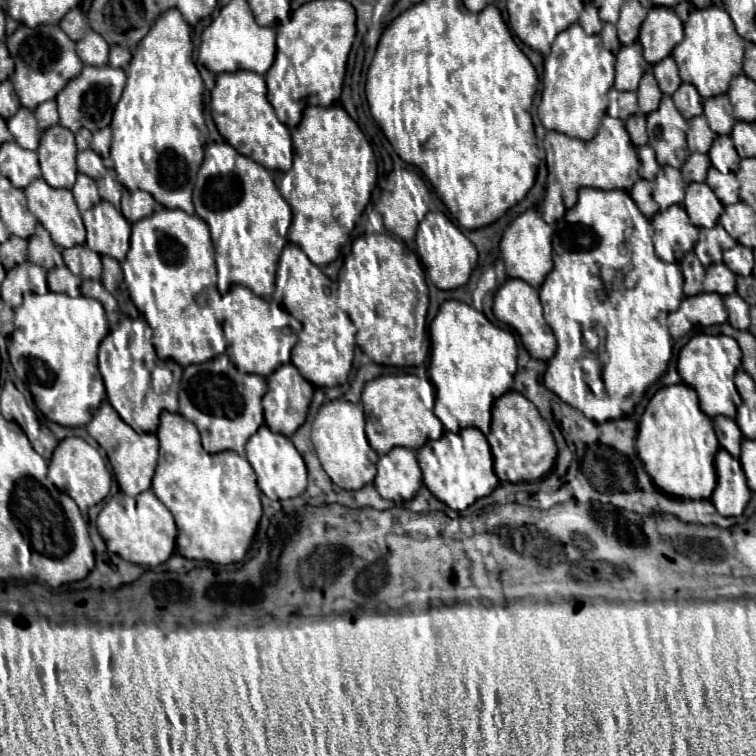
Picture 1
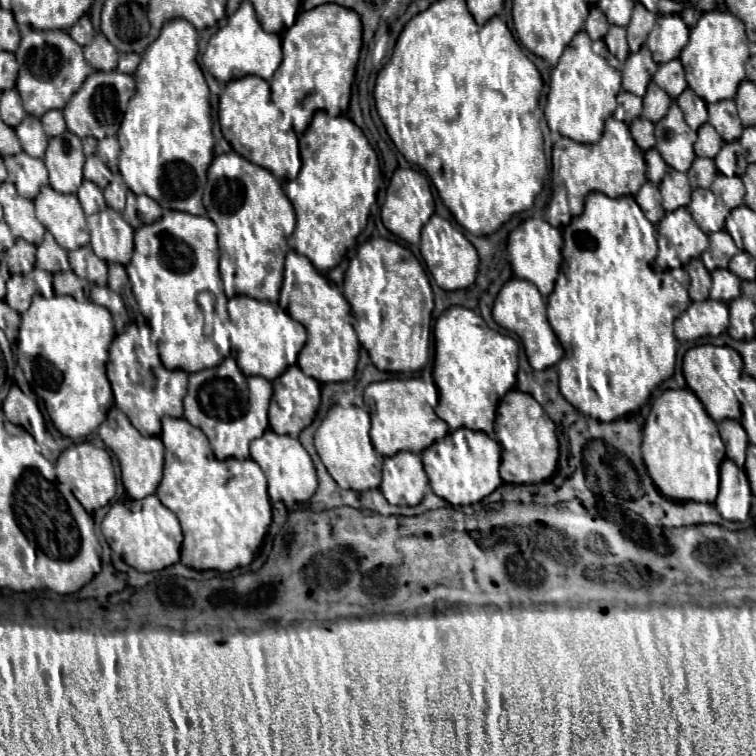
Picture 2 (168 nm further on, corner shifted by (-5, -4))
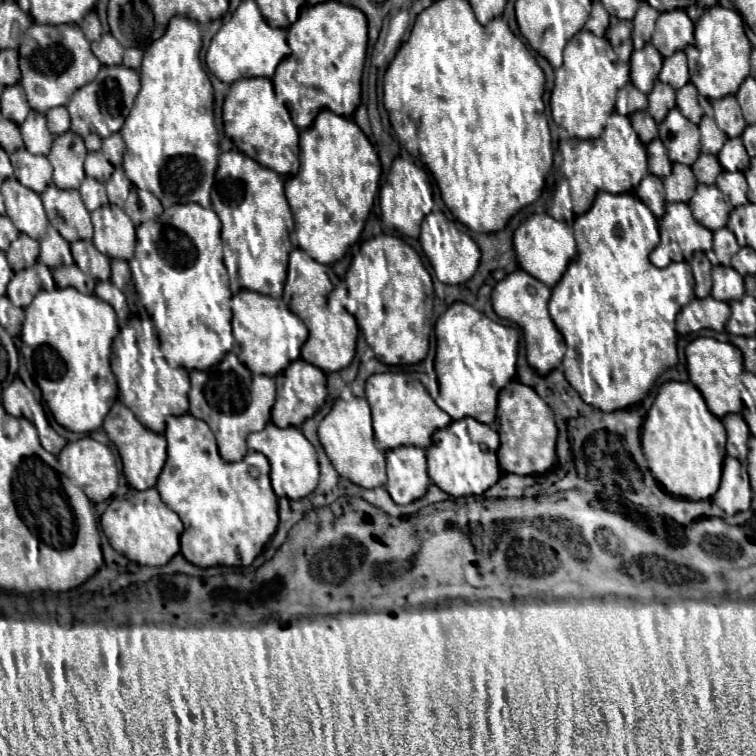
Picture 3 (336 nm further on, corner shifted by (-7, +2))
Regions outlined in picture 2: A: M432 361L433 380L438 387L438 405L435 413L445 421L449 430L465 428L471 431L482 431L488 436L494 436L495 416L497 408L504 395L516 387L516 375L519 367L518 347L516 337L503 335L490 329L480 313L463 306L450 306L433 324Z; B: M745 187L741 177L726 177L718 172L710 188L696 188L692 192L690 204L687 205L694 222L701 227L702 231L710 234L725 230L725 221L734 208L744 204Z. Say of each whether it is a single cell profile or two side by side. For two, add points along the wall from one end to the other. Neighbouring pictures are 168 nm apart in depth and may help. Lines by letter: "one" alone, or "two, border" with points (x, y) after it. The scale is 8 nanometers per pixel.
A: one
B: two, border (710, 188), (720, 199), (731, 209)

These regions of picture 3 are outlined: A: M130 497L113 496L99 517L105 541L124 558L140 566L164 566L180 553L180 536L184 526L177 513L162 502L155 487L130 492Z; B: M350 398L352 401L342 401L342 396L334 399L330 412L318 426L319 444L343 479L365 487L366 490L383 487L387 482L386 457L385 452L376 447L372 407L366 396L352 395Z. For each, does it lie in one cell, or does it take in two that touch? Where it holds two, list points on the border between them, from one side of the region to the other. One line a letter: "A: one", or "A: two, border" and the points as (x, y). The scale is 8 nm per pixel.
A: one
B: one

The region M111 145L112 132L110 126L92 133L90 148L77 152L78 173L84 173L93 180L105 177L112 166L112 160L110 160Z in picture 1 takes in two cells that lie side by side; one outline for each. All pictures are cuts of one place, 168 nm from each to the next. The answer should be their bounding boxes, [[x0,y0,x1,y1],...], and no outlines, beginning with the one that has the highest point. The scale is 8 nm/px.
[[90,126,112,168],[76,148,109,180]]

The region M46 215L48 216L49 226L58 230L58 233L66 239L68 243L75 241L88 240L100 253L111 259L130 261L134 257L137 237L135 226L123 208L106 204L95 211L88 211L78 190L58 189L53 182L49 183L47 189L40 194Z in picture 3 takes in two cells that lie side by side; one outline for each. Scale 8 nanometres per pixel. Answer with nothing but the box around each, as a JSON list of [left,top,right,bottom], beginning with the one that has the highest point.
[[40,182,93,243],[91,204,137,261]]

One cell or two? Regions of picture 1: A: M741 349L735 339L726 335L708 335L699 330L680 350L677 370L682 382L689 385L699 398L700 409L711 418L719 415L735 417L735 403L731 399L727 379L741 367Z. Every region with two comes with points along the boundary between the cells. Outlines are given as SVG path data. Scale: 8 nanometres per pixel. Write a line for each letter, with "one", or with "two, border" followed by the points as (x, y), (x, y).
A: one

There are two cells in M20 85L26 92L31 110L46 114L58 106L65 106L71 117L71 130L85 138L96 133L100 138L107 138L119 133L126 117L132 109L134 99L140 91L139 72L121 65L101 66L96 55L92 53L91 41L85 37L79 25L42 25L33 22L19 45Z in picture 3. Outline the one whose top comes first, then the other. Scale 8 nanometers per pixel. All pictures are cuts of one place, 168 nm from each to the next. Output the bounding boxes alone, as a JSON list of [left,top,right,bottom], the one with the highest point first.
[[19,22,101,114],[65,64,140,138]]

